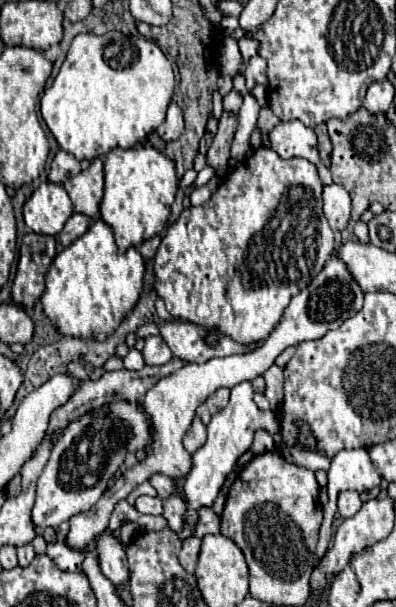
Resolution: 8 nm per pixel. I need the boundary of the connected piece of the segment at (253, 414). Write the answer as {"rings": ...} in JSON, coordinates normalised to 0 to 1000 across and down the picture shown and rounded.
{"rings":[[[619,626],[583,639],[578,666],[563,675],[553,675],[553,682],[543,682],[523,702],[528,722],[523,722],[518,735],[487,748],[487,774],[477,778],[477,784],[462,797],[467,817],[472,817],[472,850],[467,850],[467,870],[452,880],[457,890],[467,890],[472,883],[487,880],[487,863],[497,860],[497,847],[503,847],[497,840],[508,834],[533,834],[543,827],[573,781],[598,764],[604,751],[634,738],[639,718],[649,708],[669,708],[689,718],[705,712],[705,695],[699,695],[694,682],[674,682],[649,672],[649,666],[639,662],[639,636],[634,636],[634,629]]]}

